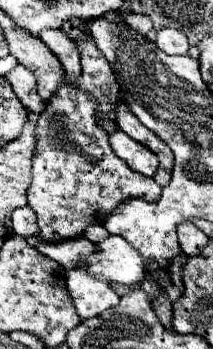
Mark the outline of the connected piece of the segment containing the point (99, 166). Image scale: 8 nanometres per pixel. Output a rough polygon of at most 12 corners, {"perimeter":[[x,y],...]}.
{"perimeter":[[63,30],[39,38],[67,80],[37,126],[39,242],[83,236],[163,188],[117,158]]}

